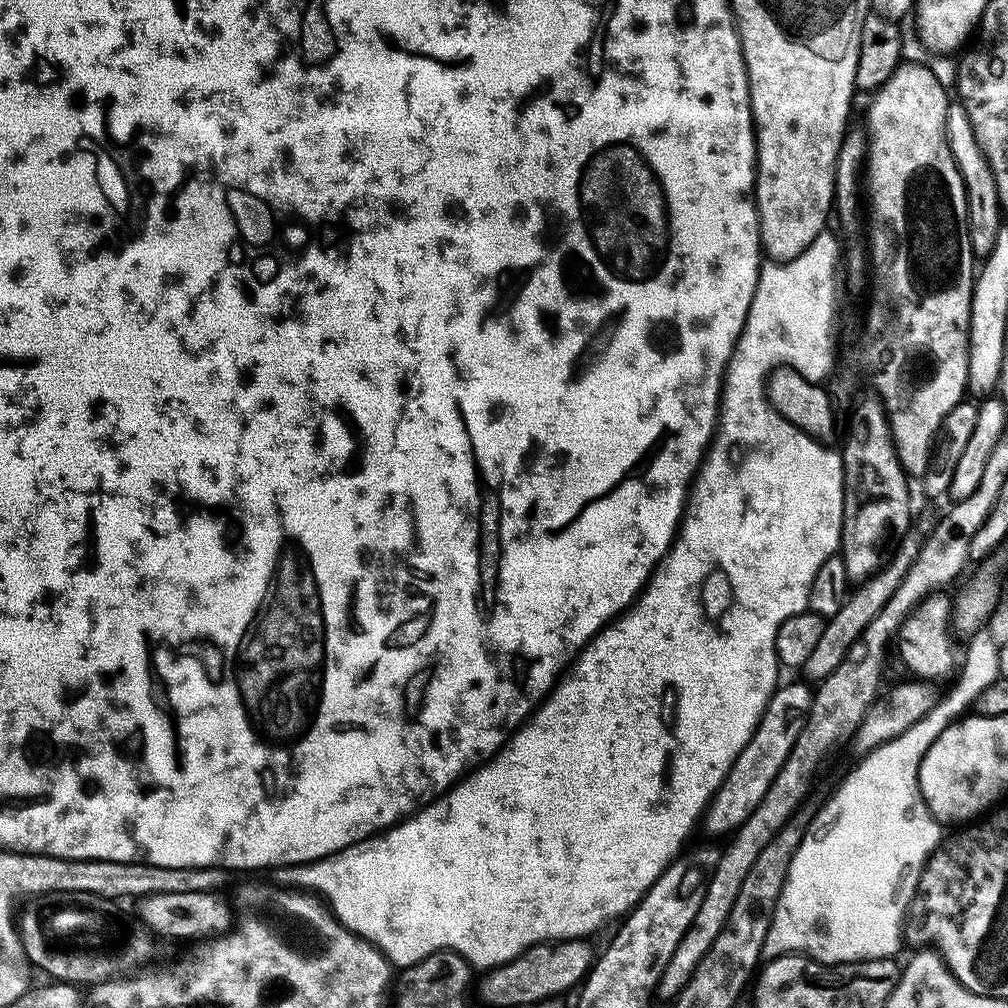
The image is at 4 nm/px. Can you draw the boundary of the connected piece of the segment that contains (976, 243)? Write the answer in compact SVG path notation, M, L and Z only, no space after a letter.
M959 102L949 103L944 133L948 139L956 169L959 170L960 178L964 182L964 193L968 203L968 237L972 243L972 255L976 258L986 258L994 250L994 238L1002 224L1000 195L996 189L994 174L984 157L984 151L976 141L974 130L970 126L970 118Z

